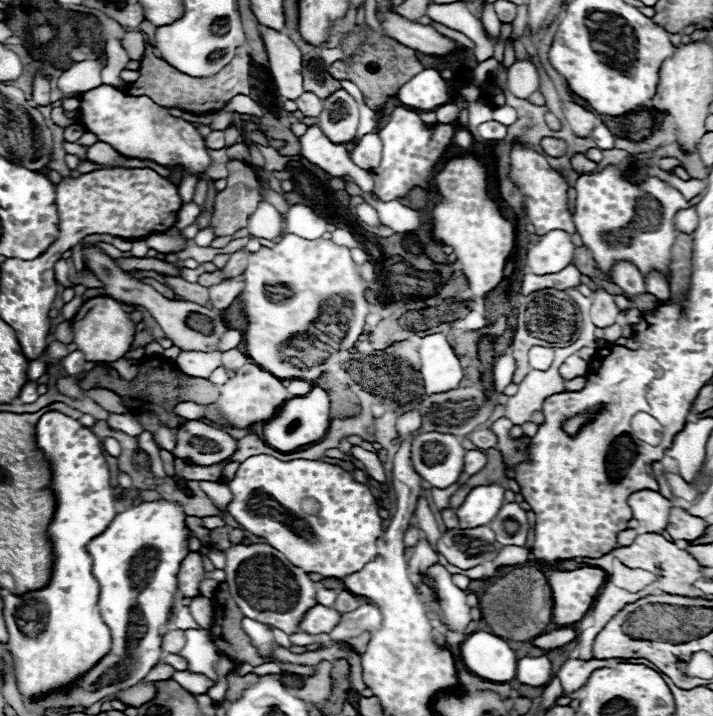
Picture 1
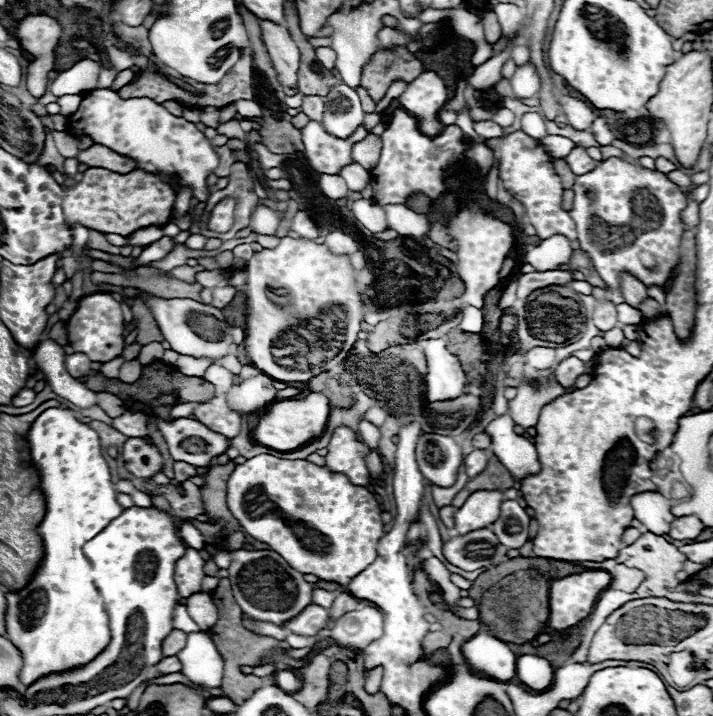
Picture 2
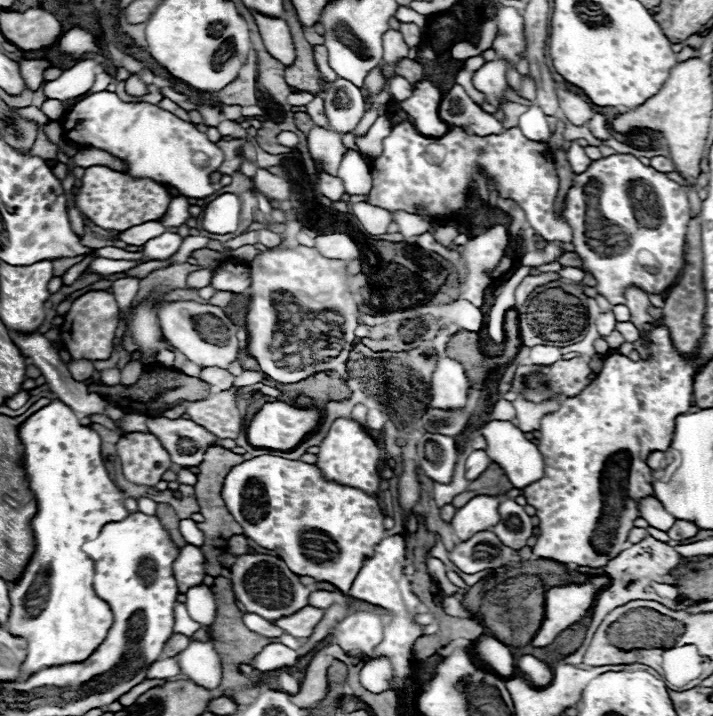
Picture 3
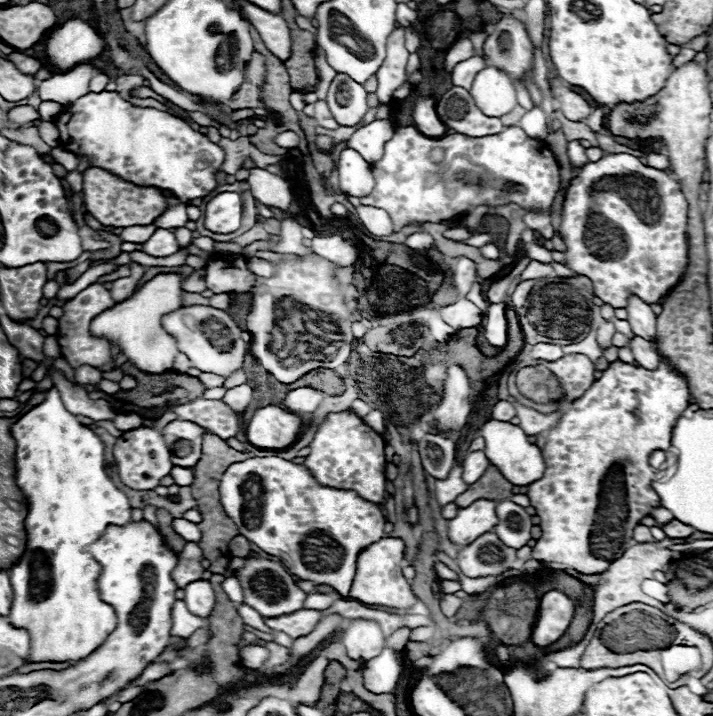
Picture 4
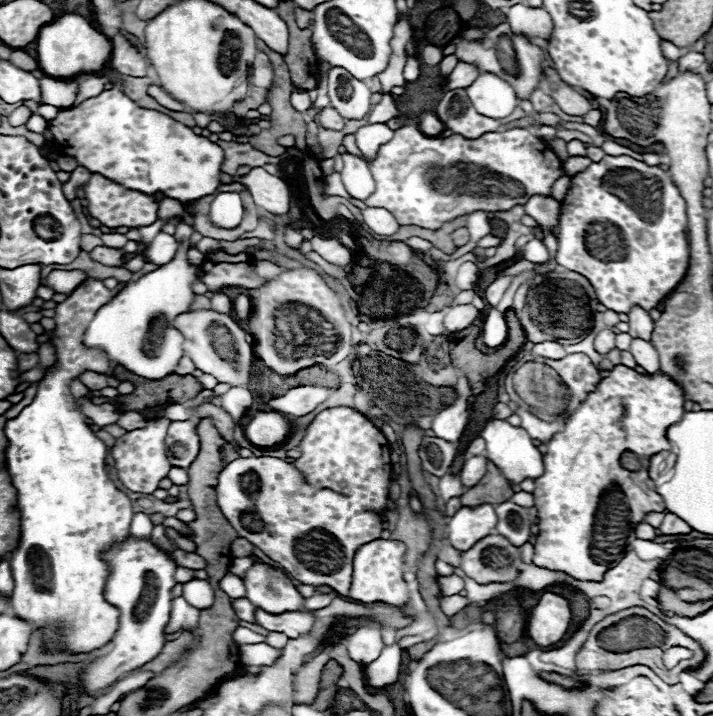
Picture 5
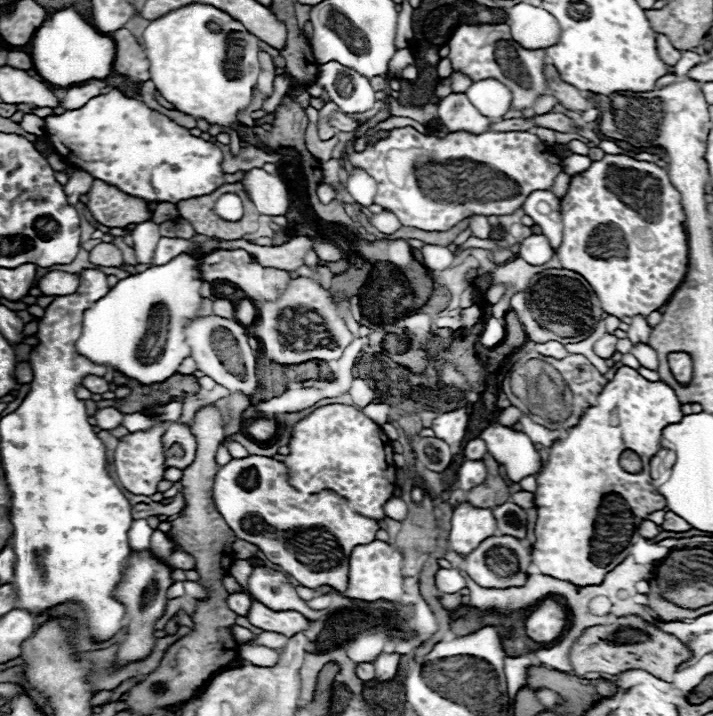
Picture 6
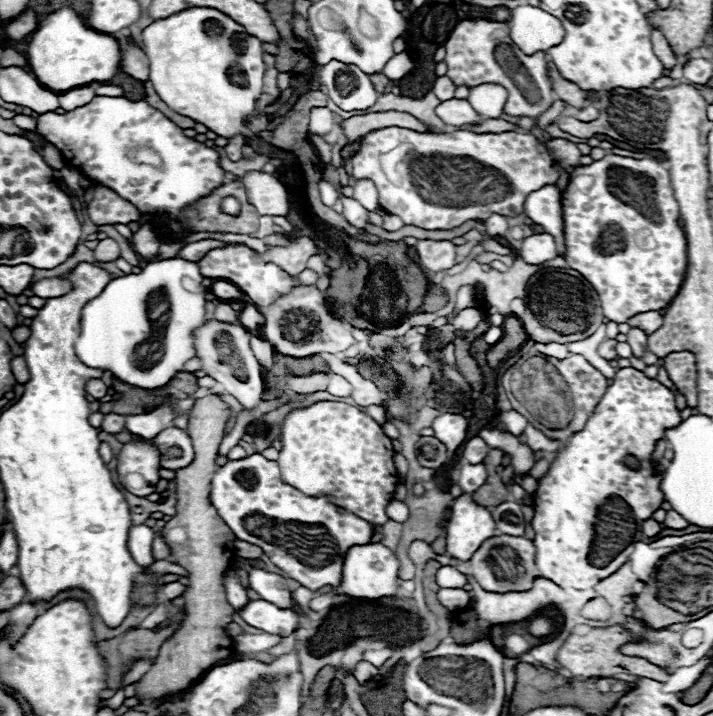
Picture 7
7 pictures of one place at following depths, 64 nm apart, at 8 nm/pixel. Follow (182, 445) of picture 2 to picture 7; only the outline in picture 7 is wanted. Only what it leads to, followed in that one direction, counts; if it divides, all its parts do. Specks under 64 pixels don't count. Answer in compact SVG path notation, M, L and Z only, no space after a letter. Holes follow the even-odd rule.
M170 426L166 430L162 430L156 438L156 444L160 448L160 464L162 468L170 468L170 470L178 470L188 466L194 460L194 448L192 448L192 440L188 436L186 430Z

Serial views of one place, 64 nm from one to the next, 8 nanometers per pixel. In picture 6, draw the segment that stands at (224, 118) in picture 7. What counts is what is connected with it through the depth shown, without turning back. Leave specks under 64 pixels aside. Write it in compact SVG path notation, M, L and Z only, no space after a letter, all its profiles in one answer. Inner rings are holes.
M186 4L156 20L144 30L144 52L150 60L150 78L156 90L176 106L176 110L194 118L204 118L210 124L236 128L238 110L246 108L256 86L260 64L258 64L258 38L244 28L238 20L210 4Z

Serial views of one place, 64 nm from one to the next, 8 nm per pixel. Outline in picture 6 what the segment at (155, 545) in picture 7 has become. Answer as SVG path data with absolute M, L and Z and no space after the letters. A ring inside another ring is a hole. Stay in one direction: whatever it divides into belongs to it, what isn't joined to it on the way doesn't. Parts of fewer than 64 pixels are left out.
M154 530L150 548L152 548L152 552L154 552L156 556L160 556L162 560L168 560L170 554L176 550L176 548L174 548L174 542L170 542L168 536L166 536L162 530Z

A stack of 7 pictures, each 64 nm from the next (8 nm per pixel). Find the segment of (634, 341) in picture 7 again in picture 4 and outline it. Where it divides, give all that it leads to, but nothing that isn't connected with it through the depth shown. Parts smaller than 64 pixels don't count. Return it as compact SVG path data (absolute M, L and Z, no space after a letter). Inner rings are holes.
M630 296L626 310L632 332L644 340L652 340L656 334L656 314L652 312L650 304L640 300L638 296Z

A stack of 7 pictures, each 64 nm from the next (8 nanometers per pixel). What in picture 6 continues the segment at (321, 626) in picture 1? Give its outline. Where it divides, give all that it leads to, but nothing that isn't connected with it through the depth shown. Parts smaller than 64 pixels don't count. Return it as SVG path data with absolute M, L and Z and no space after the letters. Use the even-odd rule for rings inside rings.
M252 602L252 608L248 612L248 620L256 628L262 628L266 632L278 632L288 638L292 638L298 632L304 632L310 624L310 620L306 616L302 616L300 612L294 612L294 610L274 612L260 602Z

